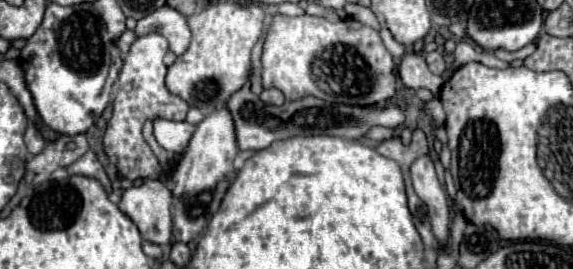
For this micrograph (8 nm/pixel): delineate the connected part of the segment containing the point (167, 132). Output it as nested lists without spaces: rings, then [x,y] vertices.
[[[166,119],[154,121],[154,137],[160,143],[160,147],[164,147],[170,153],[184,153],[194,129],[196,127],[186,121],[182,123],[174,123]]]

